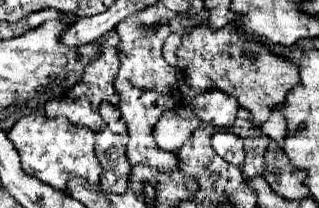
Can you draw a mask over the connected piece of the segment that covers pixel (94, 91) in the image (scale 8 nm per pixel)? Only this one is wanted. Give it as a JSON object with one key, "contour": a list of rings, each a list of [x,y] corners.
{"contour":[[[110,30],[96,44],[100,46],[100,56],[94,62],[90,62],[90,66],[86,66],[86,74],[82,74],[82,80],[70,92],[74,96],[88,96],[94,110],[98,110],[102,100],[108,100],[110,104],[118,104],[114,80],[120,68],[118,34]]]}

